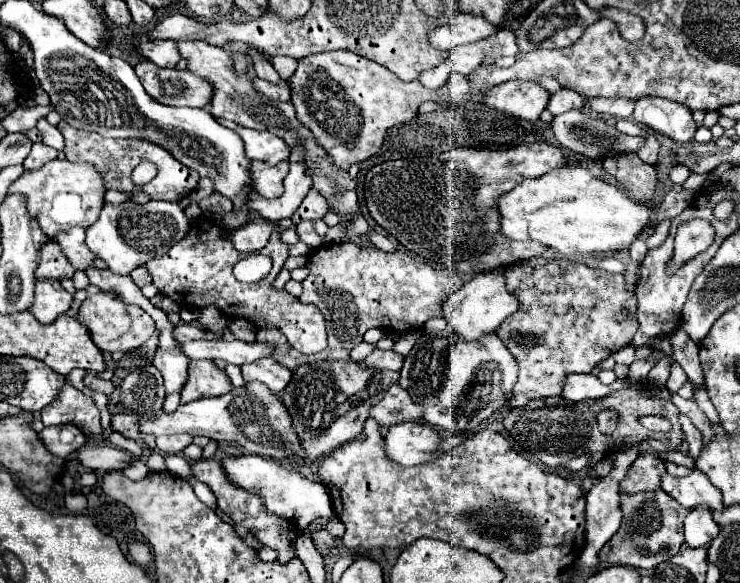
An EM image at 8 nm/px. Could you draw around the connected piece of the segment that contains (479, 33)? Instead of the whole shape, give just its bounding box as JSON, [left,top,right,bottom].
[430,14,498,50]

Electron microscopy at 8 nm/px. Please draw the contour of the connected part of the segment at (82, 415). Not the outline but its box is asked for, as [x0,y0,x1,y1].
[42,384,100,434]

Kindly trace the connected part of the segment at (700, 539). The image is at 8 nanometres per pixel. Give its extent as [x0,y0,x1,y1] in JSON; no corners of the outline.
[684,506,718,546]

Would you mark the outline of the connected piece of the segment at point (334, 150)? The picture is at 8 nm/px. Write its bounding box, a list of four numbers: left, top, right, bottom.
[290,50,482,170]

